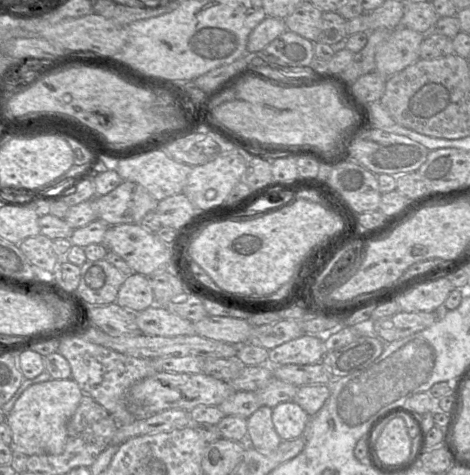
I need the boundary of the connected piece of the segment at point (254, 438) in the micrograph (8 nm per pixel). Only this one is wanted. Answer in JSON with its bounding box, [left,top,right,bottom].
[246,406,282,452]

